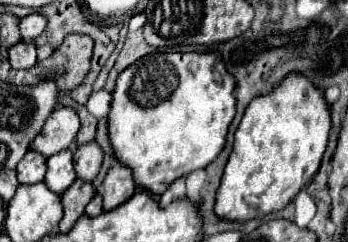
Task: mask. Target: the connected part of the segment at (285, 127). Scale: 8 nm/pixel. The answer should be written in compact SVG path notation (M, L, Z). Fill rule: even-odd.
M293 72L267 96L253 98L235 132L233 152L217 190L217 216L245 222L285 208L317 172L329 130L331 112L323 90L303 74Z

